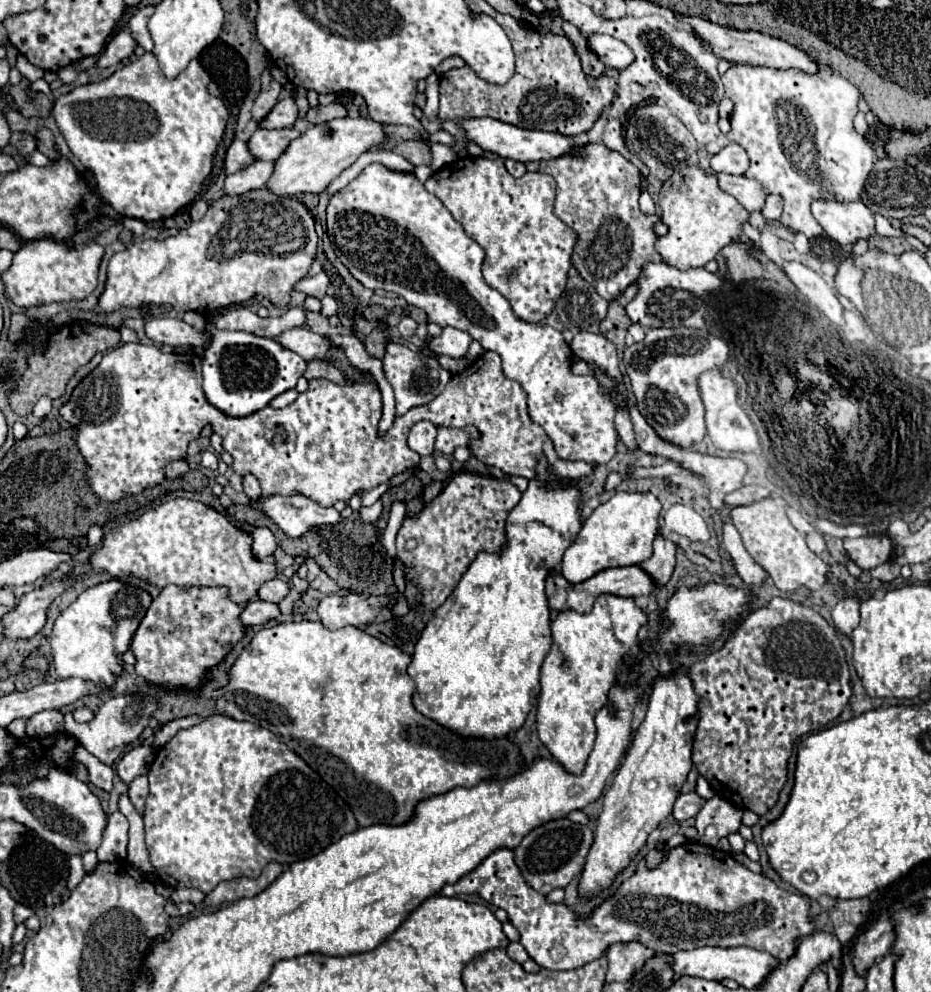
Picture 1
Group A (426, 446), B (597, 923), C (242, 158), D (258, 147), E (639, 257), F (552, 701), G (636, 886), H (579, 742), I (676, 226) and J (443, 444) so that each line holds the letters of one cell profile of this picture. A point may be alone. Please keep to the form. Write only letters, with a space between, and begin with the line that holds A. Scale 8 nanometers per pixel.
A
B G
C
D
E
F H
I
J

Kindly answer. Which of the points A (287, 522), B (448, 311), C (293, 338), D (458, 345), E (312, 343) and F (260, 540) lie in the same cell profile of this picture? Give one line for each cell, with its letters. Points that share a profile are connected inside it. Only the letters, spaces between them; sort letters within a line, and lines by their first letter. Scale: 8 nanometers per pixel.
A
B
C E
D
F

